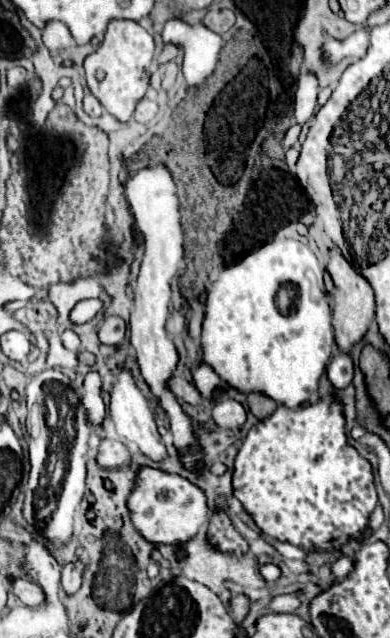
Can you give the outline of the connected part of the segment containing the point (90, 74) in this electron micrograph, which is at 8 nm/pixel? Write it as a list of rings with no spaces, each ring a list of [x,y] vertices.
[[[113,20],[107,28],[101,48],[85,60],[87,86],[91,94],[97,96],[101,106],[121,124],[127,124],[133,118],[135,106],[149,88],[153,52],[155,52],[153,36],[145,28],[141,28],[133,20]]]

